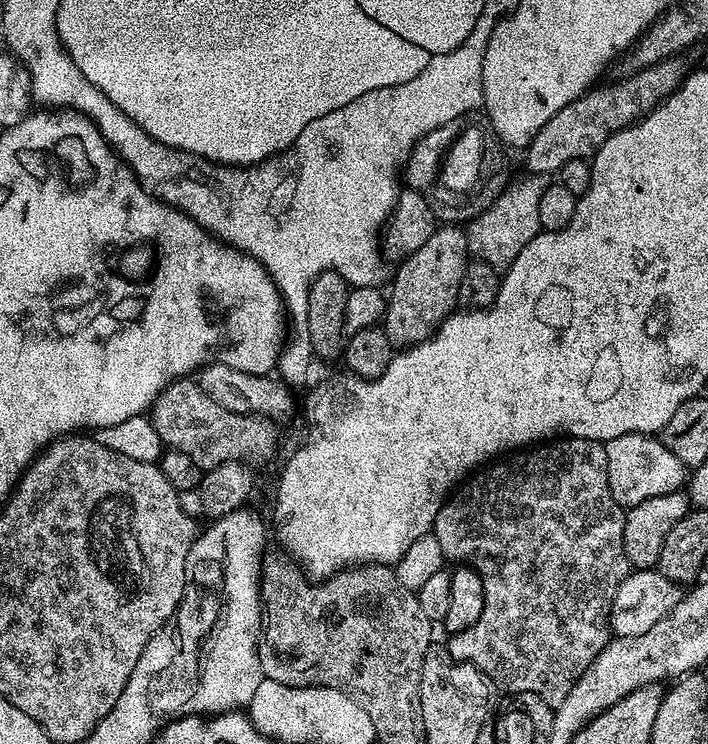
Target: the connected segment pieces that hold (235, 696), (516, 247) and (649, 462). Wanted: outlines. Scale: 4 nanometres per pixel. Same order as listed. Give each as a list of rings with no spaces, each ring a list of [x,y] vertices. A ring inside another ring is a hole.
[[[245,506],[234,510],[230,514],[213,519],[208,529],[201,531],[197,535],[196,540],[192,544],[192,549],[188,555],[188,567],[193,568],[196,564],[208,564],[208,566],[222,566],[222,586],[224,586],[224,600],[226,606],[222,610],[220,616],[220,626],[214,632],[214,638],[208,642],[208,646],[204,648],[204,674],[222,674],[222,678],[226,676],[228,680],[220,680],[220,692],[216,692],[214,698],[204,698],[208,700],[204,717],[218,716],[222,712],[235,712],[243,709],[250,702],[250,698],[254,698],[254,690],[258,690],[258,682],[264,679],[264,671],[260,665],[260,634],[262,631],[262,609],[260,607],[260,565],[264,562],[264,553],[266,545],[264,545],[264,524],[266,528],[266,520],[259,516],[256,512],[251,512],[251,507]]]
[[[524,174],[521,180],[516,180],[496,199],[492,207],[487,208],[475,220],[466,224],[468,234],[468,250],[475,259],[486,262],[497,270],[507,269],[522,254],[522,246],[530,242],[540,231],[538,222],[538,202],[550,183],[544,174]]]
[[[646,432],[622,434],[622,438],[614,438],[604,444],[606,462],[608,463],[608,485],[614,499],[625,509],[638,506],[638,502],[646,502],[646,498],[658,498],[658,494],[670,494],[681,491],[686,484],[686,469],[682,461],[674,458],[674,454],[664,445],[663,439]]]

